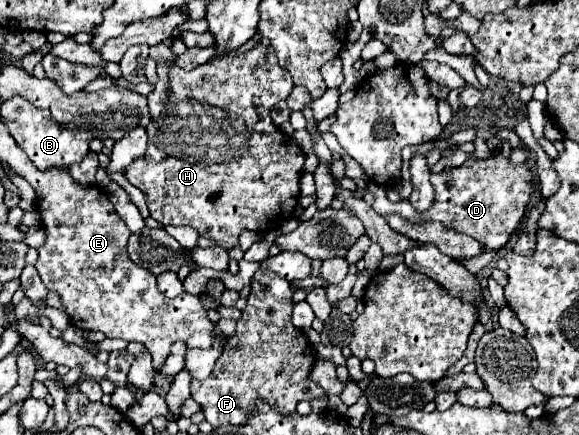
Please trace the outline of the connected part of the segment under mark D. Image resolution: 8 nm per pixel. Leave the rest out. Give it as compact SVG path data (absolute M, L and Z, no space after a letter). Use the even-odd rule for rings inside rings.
M493 151L487 159L471 157L461 167L445 169L437 175L431 175L431 183L435 187L435 201L431 205L431 215L427 211L415 211L411 207L409 199L403 199L392 203L385 197L383 187L373 187L373 181L369 183L369 191L375 193L375 205L373 209L379 215L391 215L395 211L397 215L403 215L405 219L411 219L413 223L429 223L437 221L445 227L451 227L453 231L459 231L461 235L471 235L473 239L479 239L483 243L483 253L497 253L515 233L517 225L521 223L527 203L531 199L531 193L535 191L535 177L527 163L513 165L509 157L501 155L501 151Z

